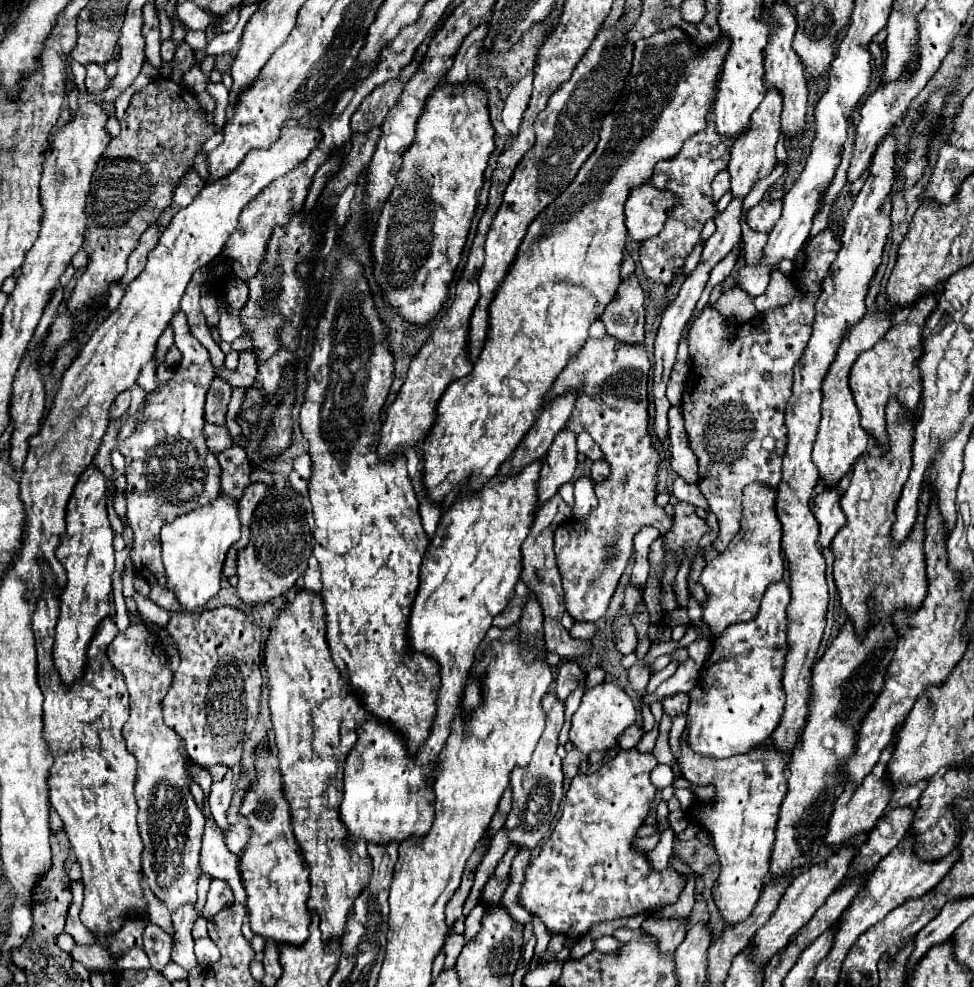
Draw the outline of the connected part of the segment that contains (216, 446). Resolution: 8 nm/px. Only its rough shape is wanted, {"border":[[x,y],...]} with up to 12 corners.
{"border":[[207,423],[205,443],[211,453],[233,445],[225,425]]}

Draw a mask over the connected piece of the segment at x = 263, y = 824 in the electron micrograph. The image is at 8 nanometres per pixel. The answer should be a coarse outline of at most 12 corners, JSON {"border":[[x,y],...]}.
{"border":[[277,757],[259,777],[241,815],[251,931],[299,947],[311,913],[309,869],[289,825]]}

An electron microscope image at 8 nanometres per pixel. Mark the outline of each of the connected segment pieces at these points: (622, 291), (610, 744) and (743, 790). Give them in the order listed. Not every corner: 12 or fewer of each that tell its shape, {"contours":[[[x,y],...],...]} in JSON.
{"contours":[[[621,283],[601,321],[619,343],[643,341],[643,289]],[[603,681],[585,691],[569,737],[585,755],[611,751],[637,719],[631,697]],[[767,745],[729,761],[685,749],[683,777],[713,783],[689,815],[721,863],[725,927],[751,915],[769,877],[787,763]]]}

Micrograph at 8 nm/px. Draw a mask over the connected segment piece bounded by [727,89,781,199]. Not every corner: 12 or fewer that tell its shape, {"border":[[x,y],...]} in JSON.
{"border":[[767,89],[735,141],[731,195],[747,197],[773,171],[781,97]]}

